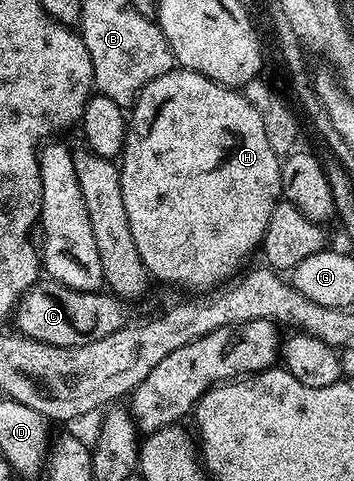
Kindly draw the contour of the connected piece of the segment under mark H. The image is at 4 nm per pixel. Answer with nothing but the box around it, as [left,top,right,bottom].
[119,67,281,292]

